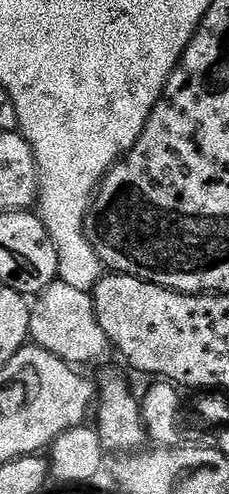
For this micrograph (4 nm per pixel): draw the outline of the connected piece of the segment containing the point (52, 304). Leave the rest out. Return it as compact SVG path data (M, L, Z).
M57 278L50 287L35 297L31 305L30 340L37 348L45 348L58 359L73 366L92 364L110 352L110 345L102 326L98 326L91 295L85 289L63 284Z

